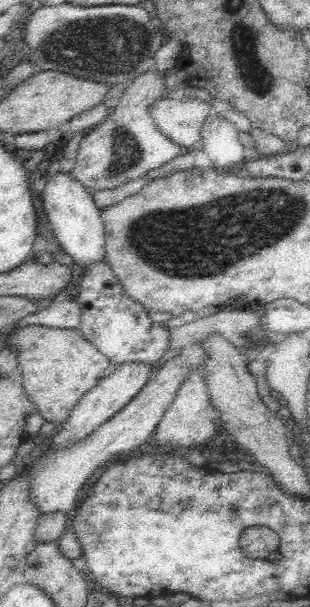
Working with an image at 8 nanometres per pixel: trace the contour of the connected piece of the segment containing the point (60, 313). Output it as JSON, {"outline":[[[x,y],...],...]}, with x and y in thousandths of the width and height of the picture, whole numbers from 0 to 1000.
{"outline":[[[168,494],[132,504],[116,516],[84,519],[68,535],[145,535],[148,539],[248,544],[258,532],[261,512],[245,496]]]}

